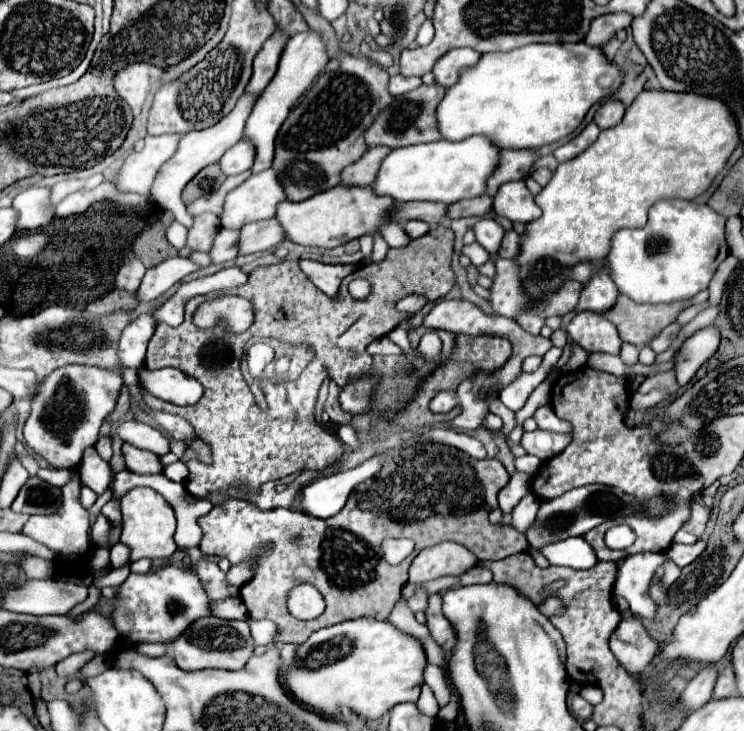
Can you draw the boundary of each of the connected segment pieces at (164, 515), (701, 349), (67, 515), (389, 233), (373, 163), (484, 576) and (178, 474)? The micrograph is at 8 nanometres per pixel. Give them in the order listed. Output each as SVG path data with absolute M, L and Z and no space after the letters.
M135 487L121 497L121 517L123 517L123 531L121 543L131 547L131 561L141 557L149 559L169 559L177 551L175 535L175 513L167 505L167 501L149 487Z
M715 325L699 329L683 341L683 345L679 347L679 351L673 357L677 383L681 387L687 385L695 377L699 367L715 355L719 341L721 341L721 335Z
M71 471L71 481L63 485L63 505L59 509L59 513L53 515L32 515L28 522L24 525L22 533L35 539L41 545L47 545L53 553L63 555L63 561L71 561L67 559L69 555L89 555L91 553L91 545L89 545L89 511L79 503L79 489L81 489L81 481L79 481L79 473Z
M389 223L389 225L385 225L381 229L381 235L389 243L389 247L405 247L411 241L411 237L405 233L405 229L403 229L401 223Z
M371 147L367 153L353 165L349 165L343 171L341 185L373 185L373 179L377 179L377 171L381 165L381 159L385 159L389 147Z
M477 565L461 575L461 585L477 585L477 583L491 583L491 581L493 581L491 571Z
M171 463L164 468L164 474L174 482L184 483L188 478L189 469L185 463Z

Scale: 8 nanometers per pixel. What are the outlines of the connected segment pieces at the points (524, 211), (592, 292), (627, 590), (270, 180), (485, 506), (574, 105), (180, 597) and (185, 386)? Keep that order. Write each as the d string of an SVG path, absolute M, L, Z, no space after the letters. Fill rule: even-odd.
M509 181L499 187L493 209L499 217L505 217L513 223L531 223L541 215L541 209L533 201L533 195L525 187L525 181Z
M601 271L601 275L593 275L593 279L589 279L589 283L583 285L581 291L581 299L575 311L568 313L562 317L561 328L566 332L566 327L571 319L581 311L589 309L589 311L607 311L615 305L617 301L617 285L613 283L613 279L609 277L609 271Z
M637 553L625 557L619 563L613 593L625 597L631 611L649 621L653 621L657 613L657 603L649 597L649 585L655 569L661 567L667 559L667 553Z
M273 169L261 171L251 175L243 185L233 189L225 199L225 209L221 215L221 227L227 229L241 229L245 223L257 221L257 219L271 219L277 213L277 203L287 201L287 195L281 187L281 181L277 179L277 173Z
M433 443L415 445L415 447L405 449L399 457L389 459L389 461L385 463L385 467L381 469L379 475L375 475L373 479L361 483L361 485L351 493L347 505L345 505L337 515L333 515L333 517L329 517L329 519L307 517L307 515L303 515L303 513L299 513L299 511L283 509L283 507L275 507L275 509L269 509L269 511L261 511L257 505L253 505L251 501L243 501L243 499L227 499L227 501L223 501L223 503L219 503L219 505L213 505L213 509L211 509L207 515L203 515L203 517L199 519L199 527L203 529L203 541L201 541L199 549L201 549L203 555L207 555L207 557L213 557L215 555L219 558L229 559L231 563L243 563L243 561L247 561L247 555L249 555L249 553L255 553L255 551L257 551L259 545L271 543L273 547L257 559L257 565L255 565L255 571L253 571L253 579L241 587L241 599L243 599L243 603L247 605L247 613L249 613L251 619L265 619L265 617L267 617L267 619L271 619L271 621L277 625L279 633L277 633L277 637L275 637L275 643L297 643L297 645L301 645L301 643L305 643L305 639L309 639L309 635L311 635L313 631L317 631L317 629L321 629L321 627L337 625L337 623L343 623L343 621L349 621L349 619L359 619L359 617L371 617L371 619L387 619L387 617L389 617L389 613L393 611L395 601L397 601L399 595L401 595L401 587L407 583L409 559L403 561L399 567L387 565L387 561L383 561L383 553L381 553L381 543L383 543L385 537L407 537L407 539L413 539L413 541L415 541L415 553L413 553L411 557L415 557L421 549L433 547L433 545L437 545L437 543L441 543L441 541L455 541L455 543L467 547L479 561L485 561L485 559L505 559L505 557L509 557L509 555L527 551L525 535L519 535L519 533L517 533L513 527L509 527L509 525L493 527L493 525L487 521L489 511L497 509L497 493L501 491L501 487L507 485L507 481L509 481L509 473L505 471L505 467L501 465L501 461L497 461L497 459L477 461L477 459L473 459L473 457L469 457L469 455L463 455L463 451L455 451L453 447L433 445ZM299 583L311 583L313 587L317 587L317 589L321 591L321 595L323 595L323 599L325 599L325 605L327 605L325 611L323 611L317 619L313 619L313 621L299 621L299 619L295 619L295 617L287 611L287 595L289 595L289 591L291 591L295 585L299 585Z
M537 43L517 47L507 53L485 53L473 69L461 73L459 81L447 89L437 109L437 125L445 139L463 141L473 135L487 135L499 149L539 149L571 135L585 113L599 101L615 95L625 71L611 63L601 47L581 43Z
M165 565L159 571L145 575L131 573L119 587L115 609L111 613L115 627L129 643L171 643L195 619L207 615L211 615L209 597L205 595L199 577L175 565Z
M141 367L139 377L149 393L175 405L195 405L203 395L203 385L179 369L165 367L149 371Z

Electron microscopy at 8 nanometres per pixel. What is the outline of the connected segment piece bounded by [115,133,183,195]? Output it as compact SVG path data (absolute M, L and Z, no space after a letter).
M183 133L161 137L147 135L143 151L131 153L127 157L119 177L115 179L115 185L121 187L121 191L135 191L147 195L161 165L173 157L173 151L177 151L177 143L181 137Z

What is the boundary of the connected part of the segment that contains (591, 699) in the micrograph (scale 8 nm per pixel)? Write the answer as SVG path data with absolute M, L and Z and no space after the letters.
M589 684L584 685L580 695L587 700L591 705L595 706L603 700L603 692L598 685Z

